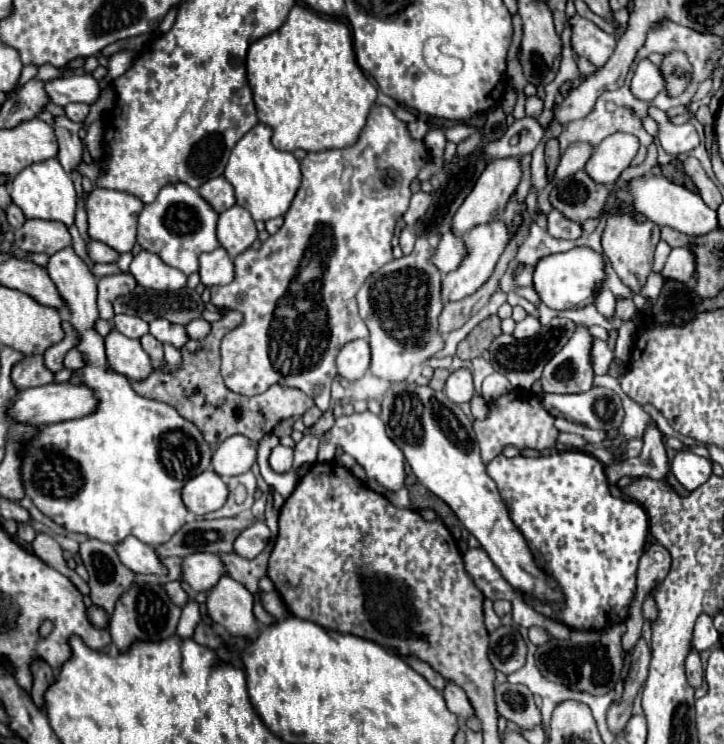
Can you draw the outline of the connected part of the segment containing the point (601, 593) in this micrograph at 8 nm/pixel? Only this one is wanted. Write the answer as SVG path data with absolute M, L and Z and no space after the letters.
M577 450L539 458L505 458L499 454L489 462L487 474L495 480L535 564L557 582L563 594L561 600L549 604L515 590L521 600L571 630L601 632L625 622L635 600L637 562L643 554L649 520L637 502L609 494L603 464Z

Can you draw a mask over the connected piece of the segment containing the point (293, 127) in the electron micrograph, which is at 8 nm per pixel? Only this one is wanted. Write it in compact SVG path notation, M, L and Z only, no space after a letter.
M295 4L279 30L249 46L247 80L253 90L257 118L271 126L275 148L325 152L349 148L357 142L377 90L355 60L349 34L343 22Z

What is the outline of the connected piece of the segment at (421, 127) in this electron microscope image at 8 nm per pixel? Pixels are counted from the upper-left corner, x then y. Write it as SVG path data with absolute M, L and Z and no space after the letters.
M423 120L409 122L409 124L407 124L407 130L409 130L409 134L411 134L413 140L421 140L421 138L429 132L429 128L427 128L427 124L425 124Z

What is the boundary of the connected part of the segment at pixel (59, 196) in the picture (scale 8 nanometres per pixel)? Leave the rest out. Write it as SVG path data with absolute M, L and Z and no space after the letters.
M49 158L39 164L31 164L21 170L11 182L11 200L23 210L27 218L41 218L41 220L57 220L69 226L75 224L75 204L77 194L69 174L63 170L57 158Z

